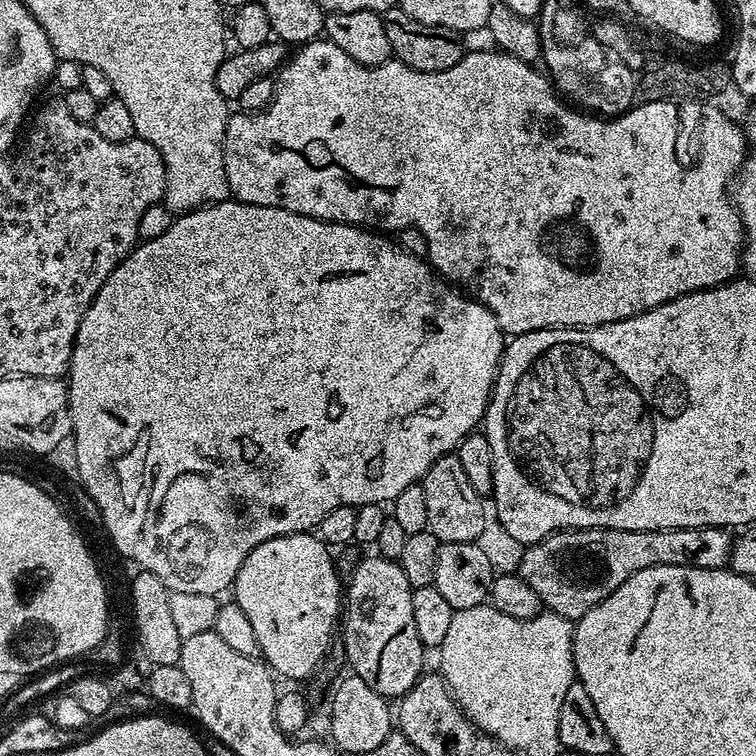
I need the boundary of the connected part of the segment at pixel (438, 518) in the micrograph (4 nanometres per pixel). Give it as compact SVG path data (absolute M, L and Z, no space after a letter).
M449 454L438 458L438 462L434 462L434 466L430 466L422 483L426 490L427 531L434 533L441 544L476 542L479 535L482 534L486 521L485 501L478 494L478 490L474 490L474 486L470 486L470 478L466 474L466 470L462 470L462 462L458 462L456 455Z

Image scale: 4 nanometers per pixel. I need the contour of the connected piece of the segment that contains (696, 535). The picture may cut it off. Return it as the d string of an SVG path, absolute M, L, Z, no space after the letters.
M566 528L551 532L545 540L523 549L518 575L549 612L557 612L573 622L581 620L598 602L602 602L626 578L650 566L690 566L691 568L722 568L728 564L734 536L726 528L667 528L666 530L614 530L613 528Z

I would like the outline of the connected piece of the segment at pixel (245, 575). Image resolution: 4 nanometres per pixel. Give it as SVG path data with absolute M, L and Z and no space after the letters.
M299 532L289 536L270 538L262 546L254 546L246 554L246 562L236 575L234 602L242 606L242 614L250 618L250 626L258 637L260 656L277 677L304 680L324 660L332 635L337 635L338 621L342 616L342 576L336 573L329 545L312 532Z

